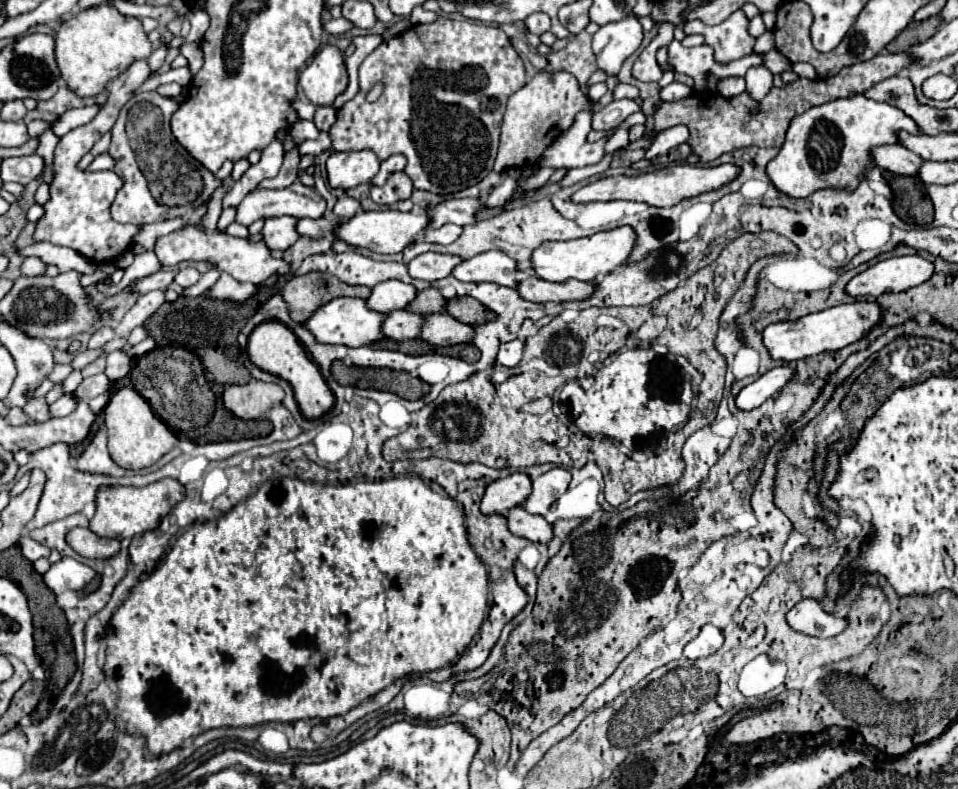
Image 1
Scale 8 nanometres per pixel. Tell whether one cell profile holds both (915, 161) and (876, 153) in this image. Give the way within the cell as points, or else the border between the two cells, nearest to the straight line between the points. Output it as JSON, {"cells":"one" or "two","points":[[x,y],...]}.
{"cells":"one","points":[[913,158]]}

